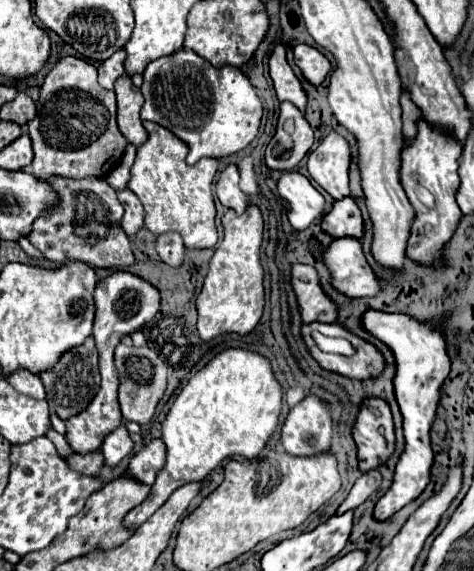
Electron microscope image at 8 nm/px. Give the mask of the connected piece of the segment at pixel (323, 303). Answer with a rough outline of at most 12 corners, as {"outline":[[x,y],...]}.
{"outline":[[294,265],[292,285],[304,323],[338,323],[312,265]]}

